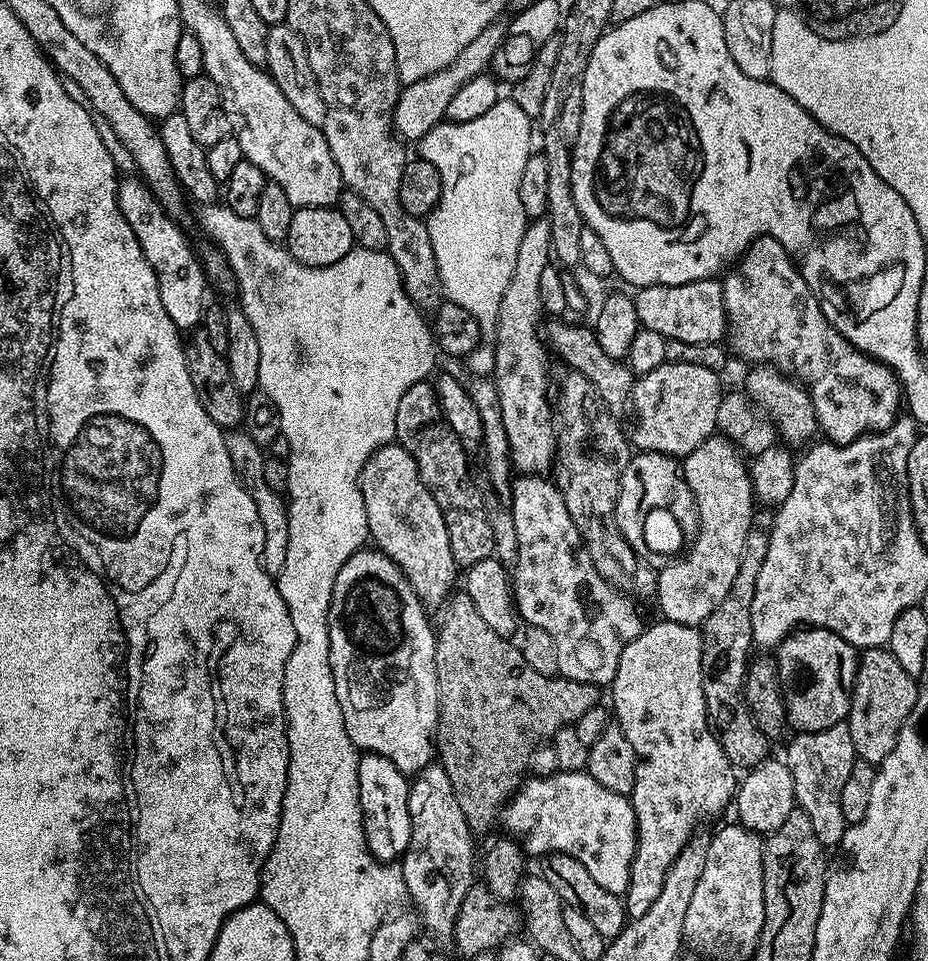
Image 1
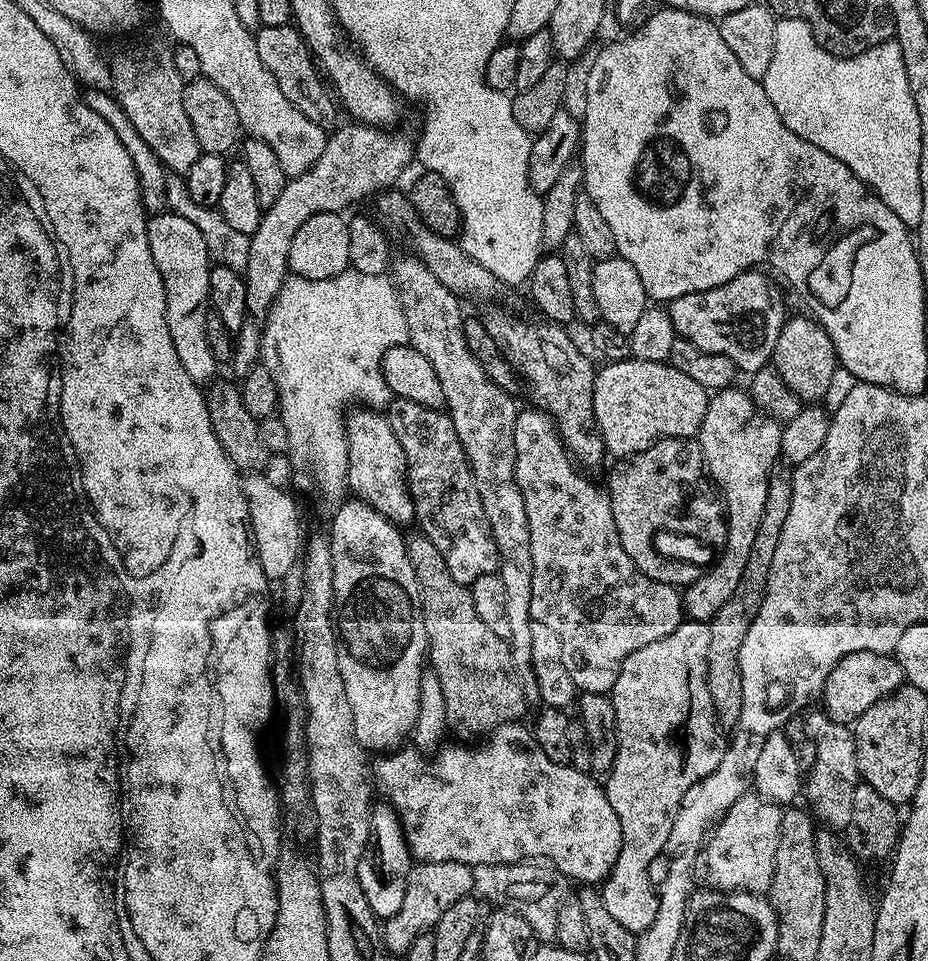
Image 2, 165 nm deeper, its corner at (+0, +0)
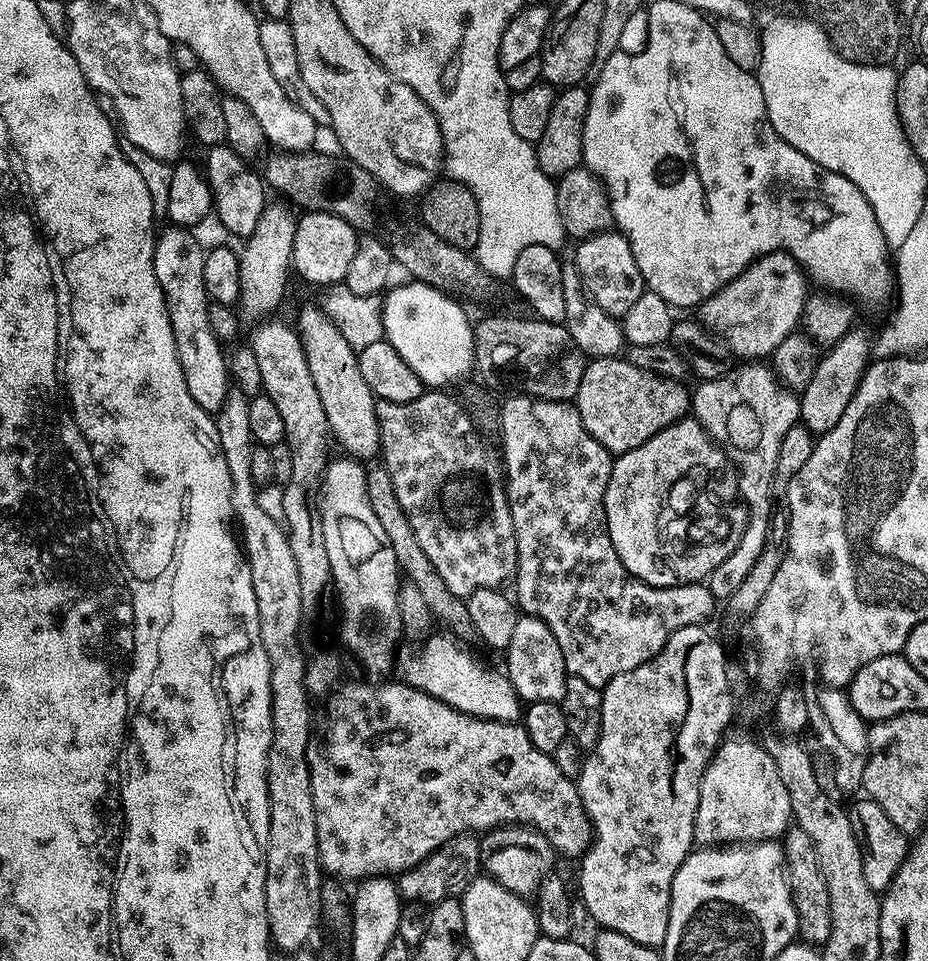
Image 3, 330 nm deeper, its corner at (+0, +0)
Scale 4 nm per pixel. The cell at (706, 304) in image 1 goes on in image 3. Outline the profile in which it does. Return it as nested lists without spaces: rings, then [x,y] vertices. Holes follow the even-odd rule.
[[[781,250],[758,258],[741,276],[699,305],[698,312],[704,327],[727,344],[733,357],[756,362],[771,357],[778,342],[797,331],[809,291],[810,280],[799,261],[790,252]]]

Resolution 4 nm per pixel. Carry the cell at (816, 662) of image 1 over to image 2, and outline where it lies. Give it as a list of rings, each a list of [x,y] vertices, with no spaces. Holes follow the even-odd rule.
[[[886,652],[846,654],[846,658],[830,670],[830,678],[826,678],[822,708],[834,722],[852,726],[858,717],[870,710],[870,706],[874,706],[874,702],[898,690],[905,682],[902,666],[898,666],[895,655]]]

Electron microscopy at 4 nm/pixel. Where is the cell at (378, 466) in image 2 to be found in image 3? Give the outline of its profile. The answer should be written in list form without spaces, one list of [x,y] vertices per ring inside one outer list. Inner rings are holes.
[[[308,304],[294,319],[294,327],[300,334],[300,341],[306,354],[306,366],[310,366],[310,378],[314,378],[314,386],[318,390],[318,398],[322,398],[322,410],[326,410],[328,431],[345,448],[352,458],[375,457],[380,451],[380,435],[378,434],[378,418],[376,417],[376,397],[372,395],[370,386],[366,386],[366,378],[362,378],[362,370],[358,370],[358,352],[342,338],[342,330],[334,326],[323,307]]]

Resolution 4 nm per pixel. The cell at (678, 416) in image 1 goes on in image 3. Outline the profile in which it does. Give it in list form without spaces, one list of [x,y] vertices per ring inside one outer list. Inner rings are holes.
[[[592,358],[585,363],[582,386],[578,386],[574,403],[588,433],[606,451],[619,454],[642,446],[658,430],[689,415],[690,392],[684,386],[639,369],[627,358]]]

